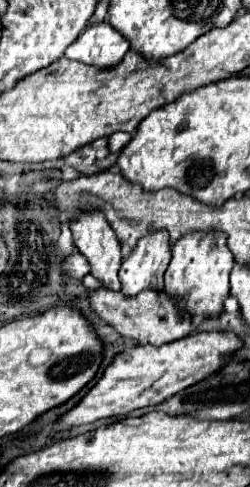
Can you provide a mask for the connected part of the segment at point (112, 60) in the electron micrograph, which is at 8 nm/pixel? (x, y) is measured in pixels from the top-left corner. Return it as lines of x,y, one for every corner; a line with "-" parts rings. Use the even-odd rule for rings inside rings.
98,22
88,26
80,38
64,52
70,60
80,60
92,66
114,66
128,52
130,42
110,26
110,22

